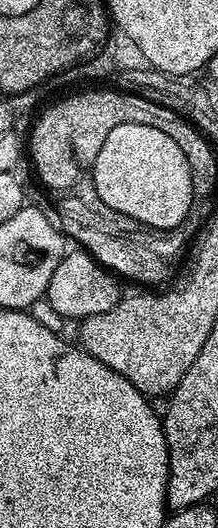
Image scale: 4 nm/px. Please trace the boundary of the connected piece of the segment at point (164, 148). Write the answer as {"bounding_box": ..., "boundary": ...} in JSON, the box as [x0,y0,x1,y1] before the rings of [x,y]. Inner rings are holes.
{"bounding_box":[91,121,193,229],"boundary":[[[128,121],[116,125],[99,147],[99,155],[91,164],[91,177],[92,173],[91,186],[108,207],[151,228],[176,229],[193,203],[189,155],[157,123]]]}

